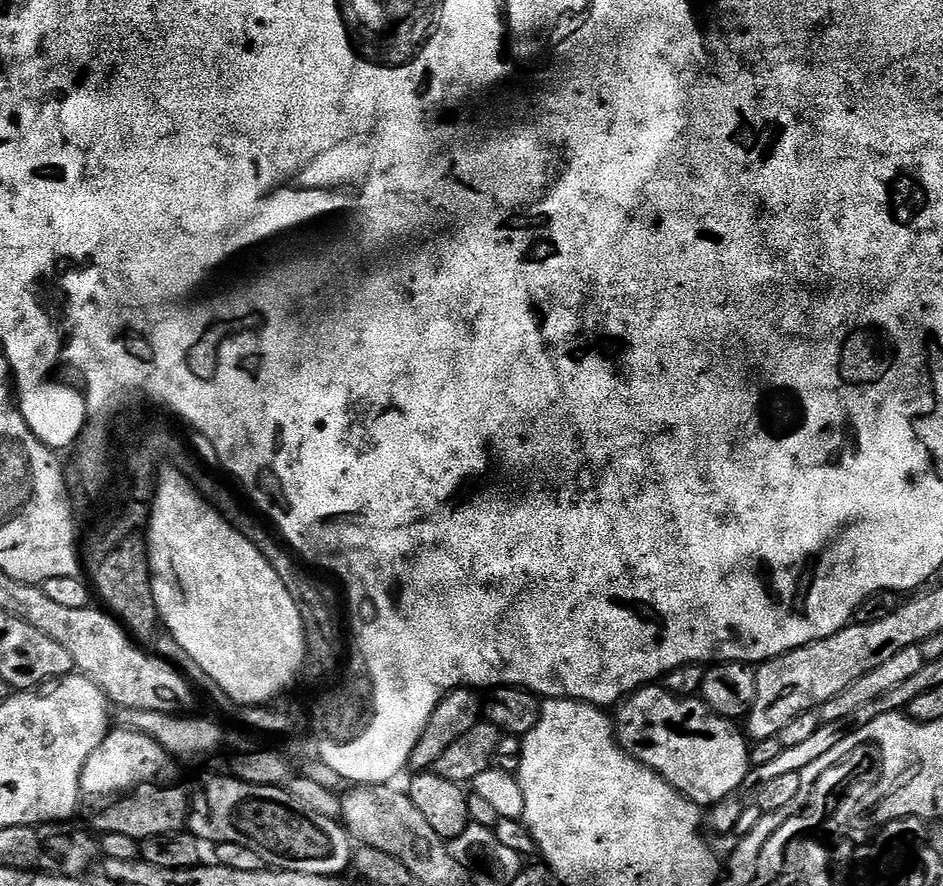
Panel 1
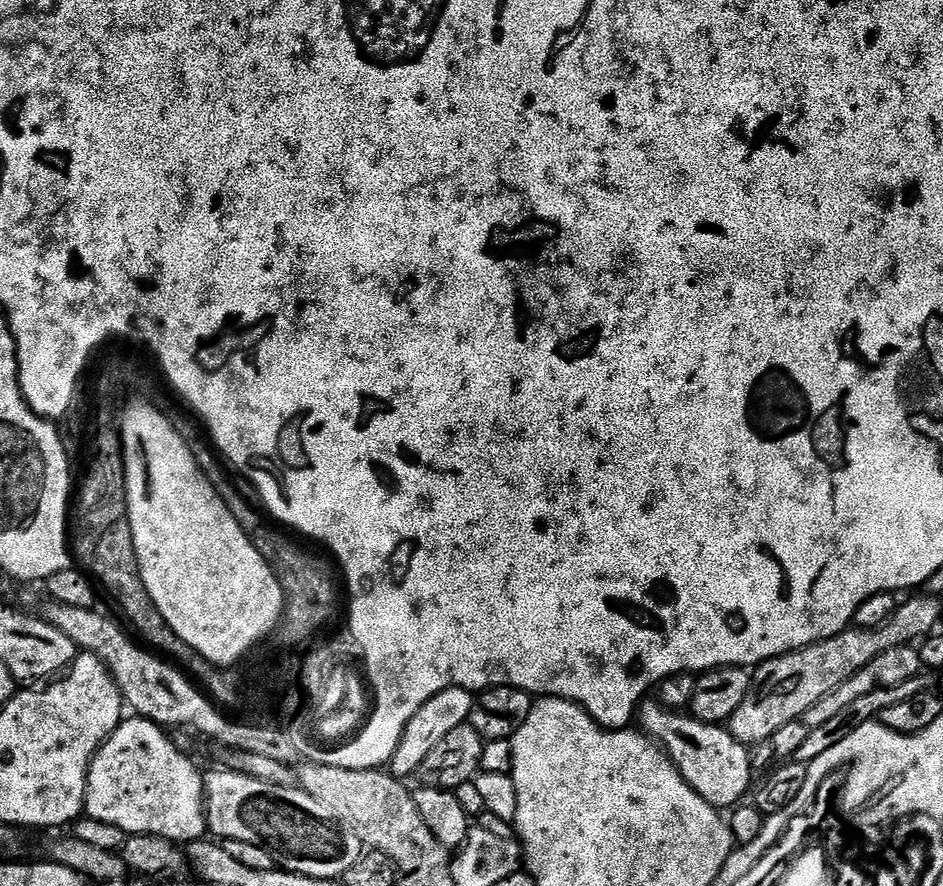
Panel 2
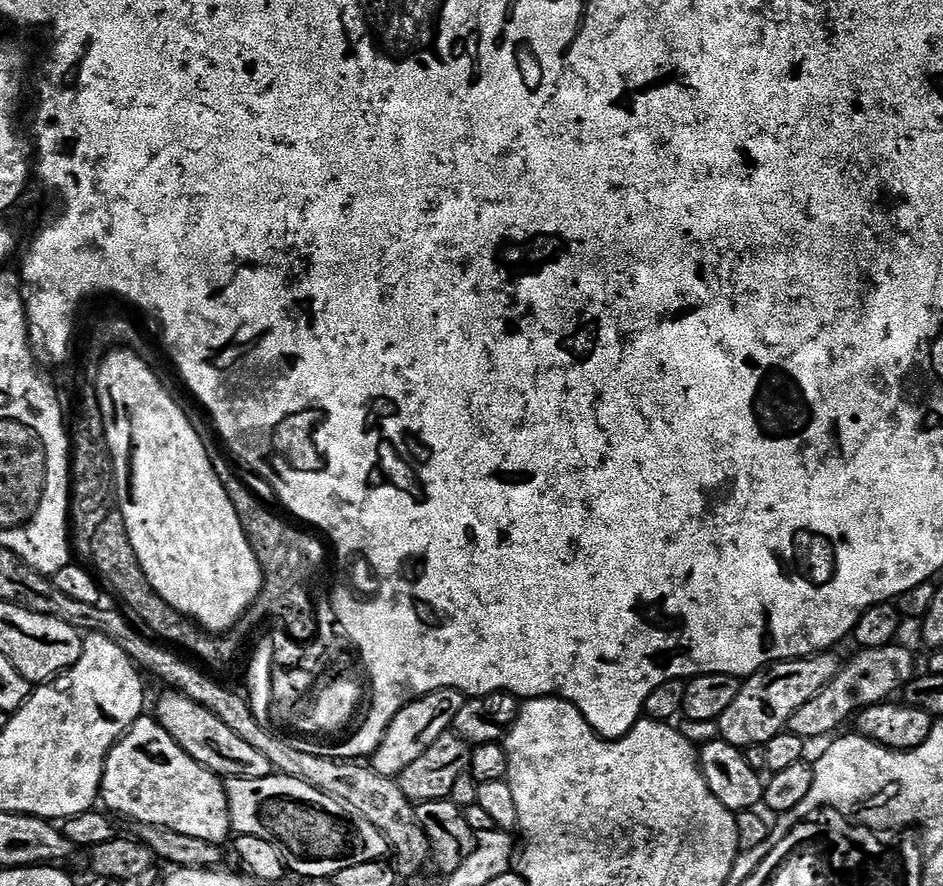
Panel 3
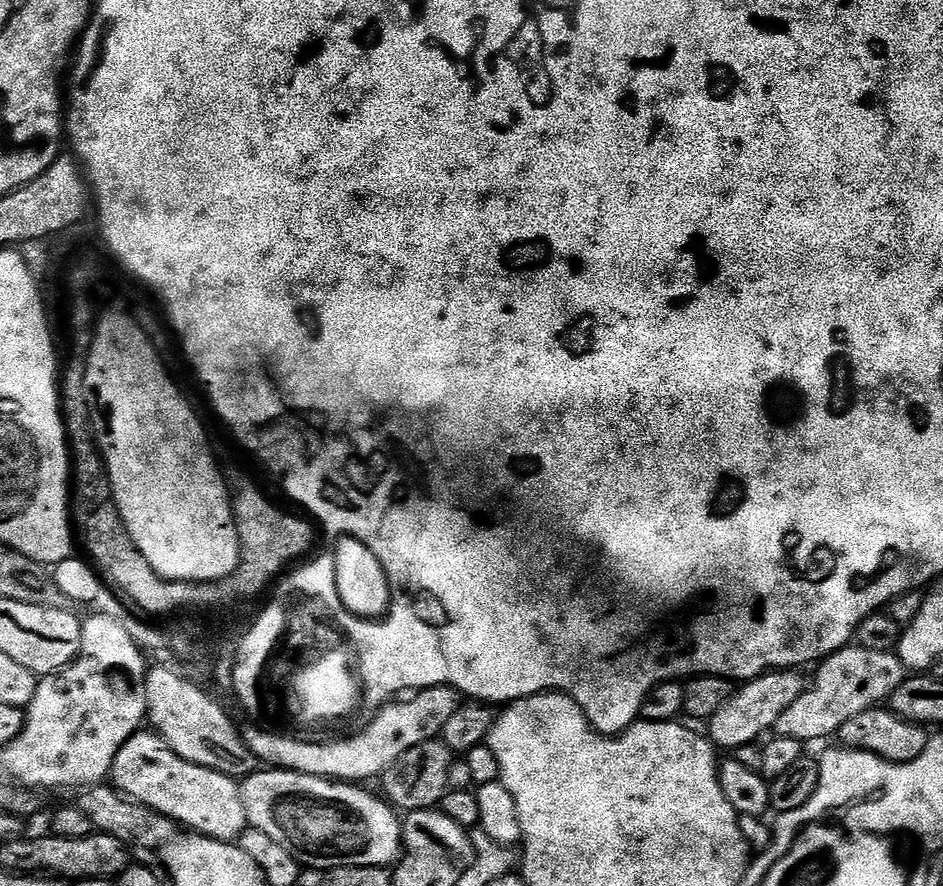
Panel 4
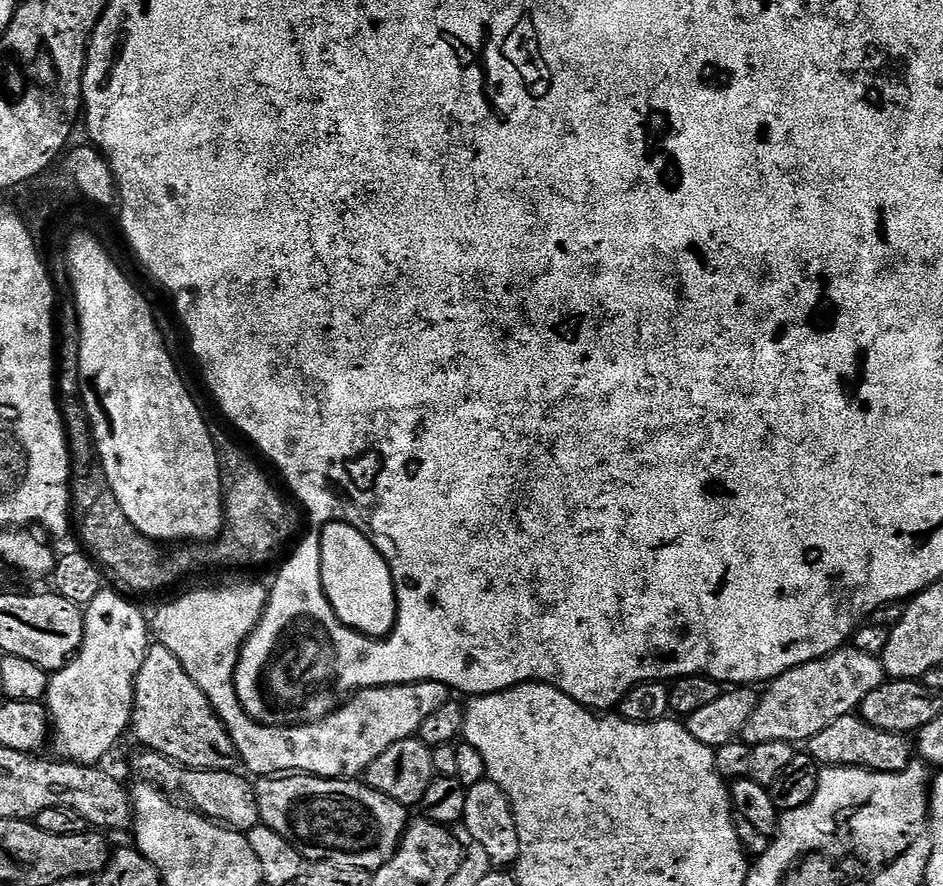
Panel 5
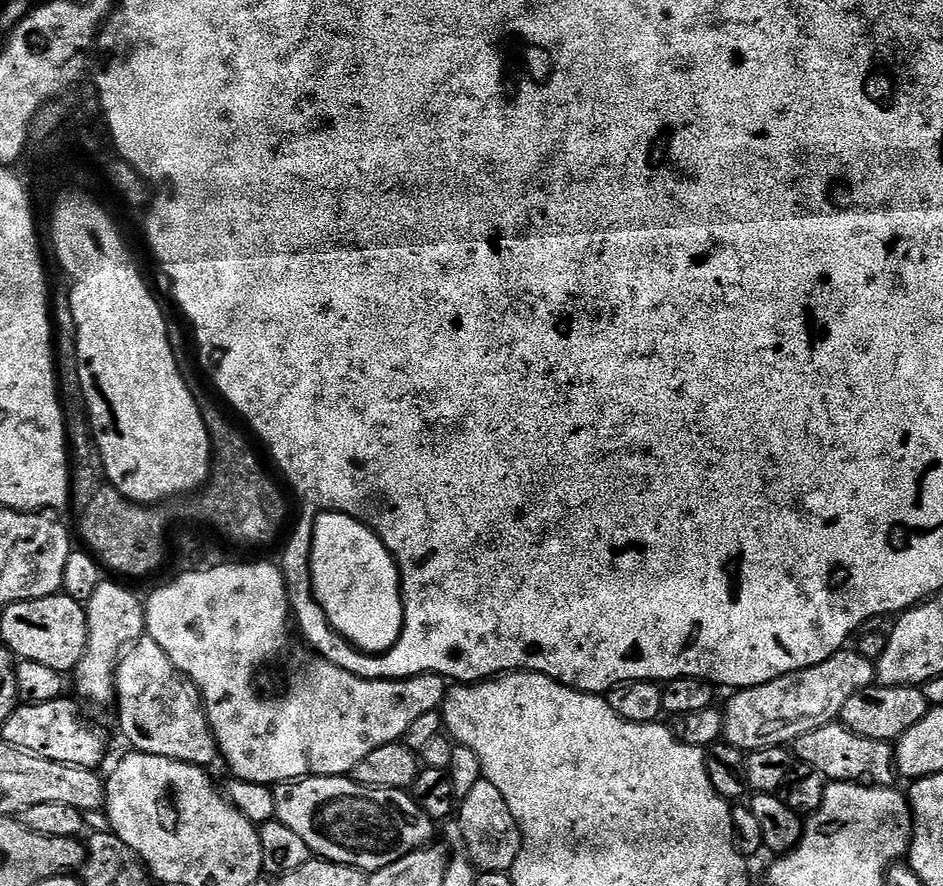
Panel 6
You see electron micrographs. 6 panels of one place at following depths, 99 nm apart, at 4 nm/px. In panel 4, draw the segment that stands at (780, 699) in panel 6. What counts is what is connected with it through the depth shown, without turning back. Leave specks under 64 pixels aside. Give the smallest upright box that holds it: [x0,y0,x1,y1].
[774,646,906,742]

